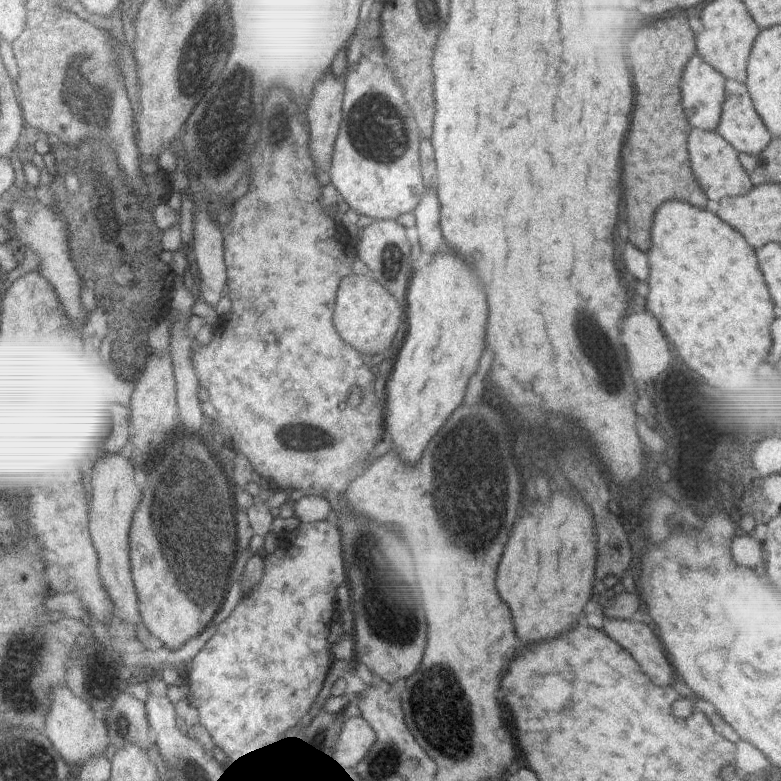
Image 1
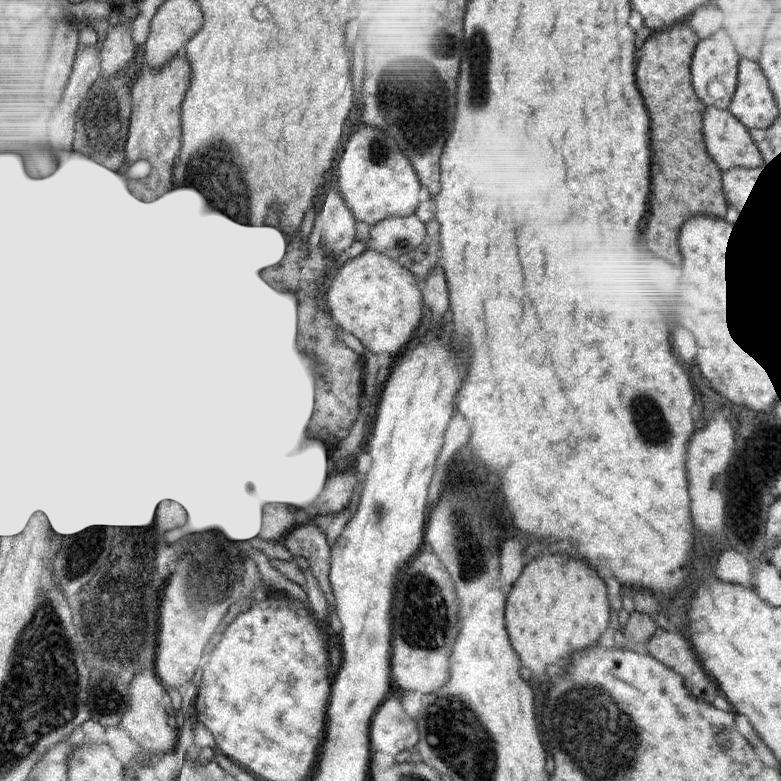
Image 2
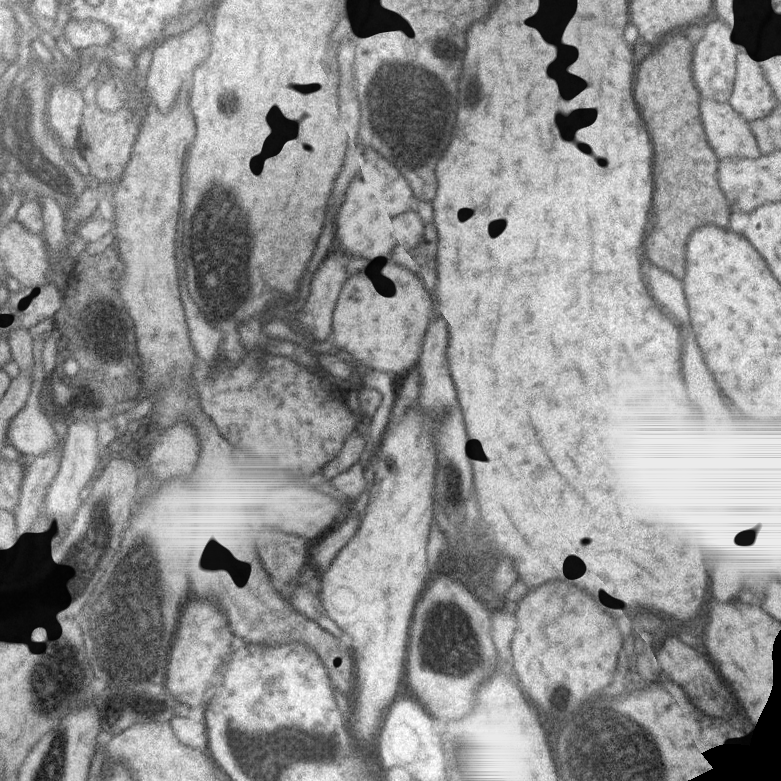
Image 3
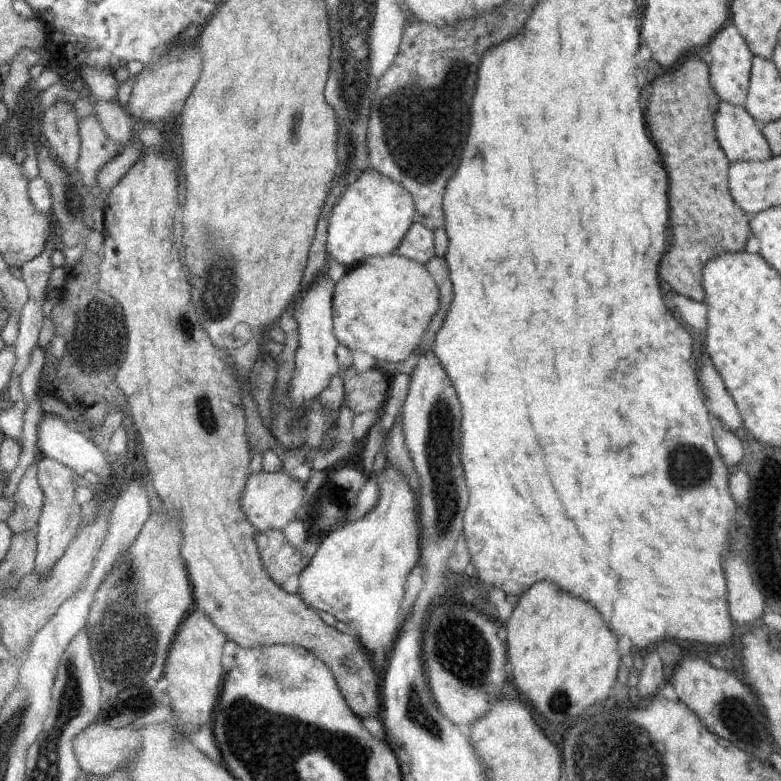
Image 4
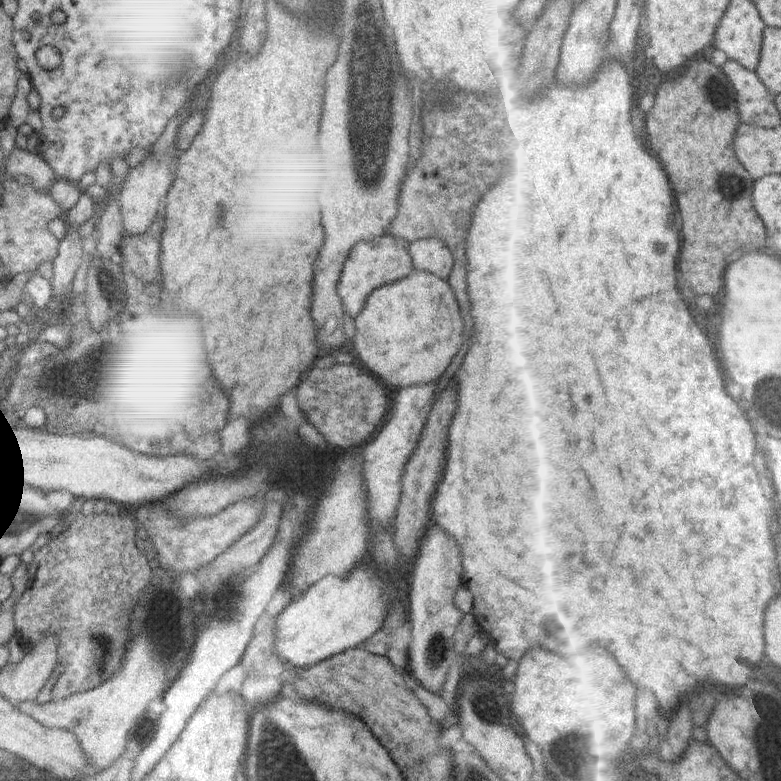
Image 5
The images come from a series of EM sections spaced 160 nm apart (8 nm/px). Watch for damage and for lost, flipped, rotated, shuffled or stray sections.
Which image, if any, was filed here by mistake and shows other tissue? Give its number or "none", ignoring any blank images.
none

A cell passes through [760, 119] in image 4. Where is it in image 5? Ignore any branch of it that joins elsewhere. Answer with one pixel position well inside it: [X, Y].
[779, 70]

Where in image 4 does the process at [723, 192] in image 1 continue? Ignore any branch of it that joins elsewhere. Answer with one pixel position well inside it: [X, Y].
[738, 132]

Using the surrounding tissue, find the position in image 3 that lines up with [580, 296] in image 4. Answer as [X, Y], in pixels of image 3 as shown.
[574, 286]

